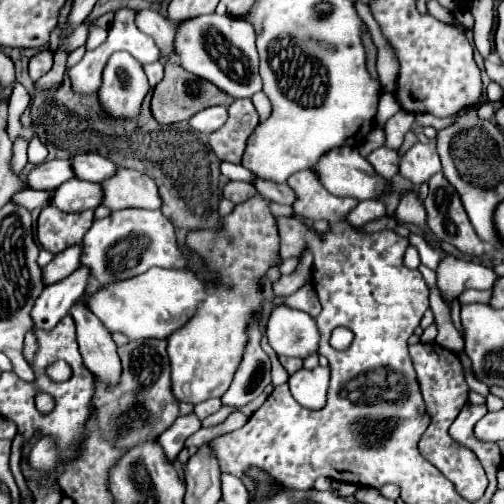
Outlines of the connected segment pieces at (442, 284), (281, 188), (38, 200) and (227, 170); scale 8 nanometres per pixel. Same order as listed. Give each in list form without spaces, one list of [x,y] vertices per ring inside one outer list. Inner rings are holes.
[[[446,256],[438,266],[438,288],[444,300],[454,300],[466,288],[490,290],[496,282],[496,272],[480,262],[468,262],[454,256]]]
[[[258,178],[258,180],[254,182],[254,186],[256,186],[256,190],[258,190],[264,198],[268,198],[268,200],[272,200],[272,202],[288,204],[288,206],[292,206],[292,204],[296,202],[296,194],[292,192],[292,188],[290,188],[288,184],[278,184],[278,182],[270,182],[270,180]]]
[[[24,188],[24,190],[18,190],[18,192],[10,198],[10,202],[12,202],[12,204],[20,204],[22,208],[34,210],[34,208],[38,208],[38,206],[48,204],[48,198],[50,198],[50,192],[38,192],[38,190]]]
[[[222,162],[222,174],[228,180],[242,180],[242,182],[254,182],[254,174],[250,170],[246,170],[242,164],[230,164],[230,162]]]

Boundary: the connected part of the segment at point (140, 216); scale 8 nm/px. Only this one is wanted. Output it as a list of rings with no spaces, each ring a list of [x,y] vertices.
[[[124,208],[92,224],[92,228],[84,236],[80,262],[86,264],[92,270],[92,276],[104,286],[116,280],[126,280],[144,274],[154,266],[184,268],[188,256],[178,248],[174,226],[162,216],[160,210]]]

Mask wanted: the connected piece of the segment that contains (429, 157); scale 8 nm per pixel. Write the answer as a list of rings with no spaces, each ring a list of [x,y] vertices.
[[[417,142],[402,157],[399,165],[399,174],[419,186],[430,176],[440,172],[440,158],[434,144]]]

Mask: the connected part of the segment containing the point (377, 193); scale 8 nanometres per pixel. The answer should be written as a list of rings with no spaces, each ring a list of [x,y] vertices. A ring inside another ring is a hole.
[[[344,146],[344,148],[330,150],[320,158],[320,162],[314,166],[314,170],[316,170],[318,178],[322,180],[322,184],[328,188],[328,192],[334,196],[350,196],[356,200],[380,200],[392,192],[390,182],[384,180],[382,176],[374,174],[372,164],[368,164],[368,160],[360,156],[358,148]]]

